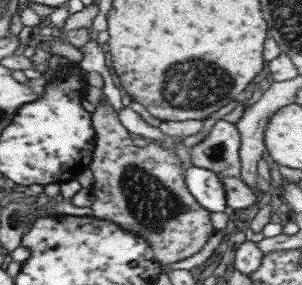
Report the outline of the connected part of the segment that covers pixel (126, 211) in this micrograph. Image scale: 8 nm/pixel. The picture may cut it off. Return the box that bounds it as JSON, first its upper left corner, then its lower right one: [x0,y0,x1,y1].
[88,94,214,265]

